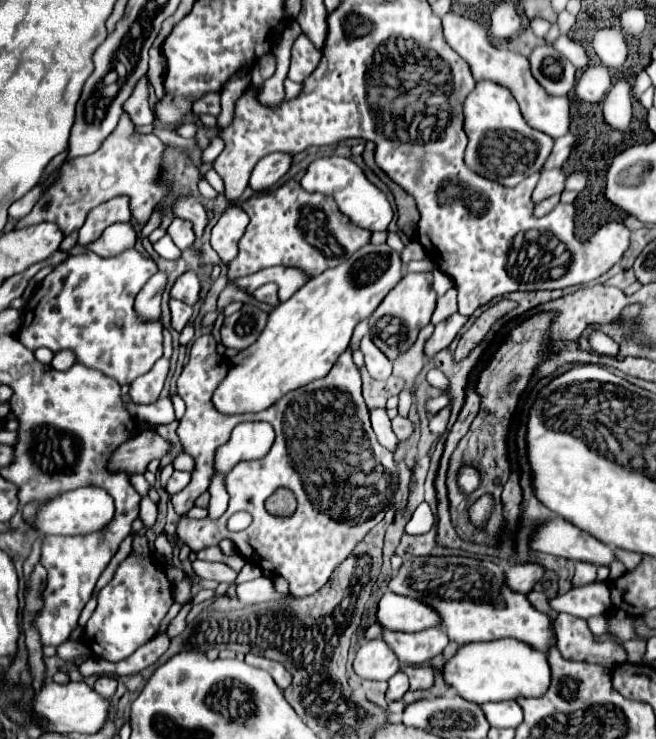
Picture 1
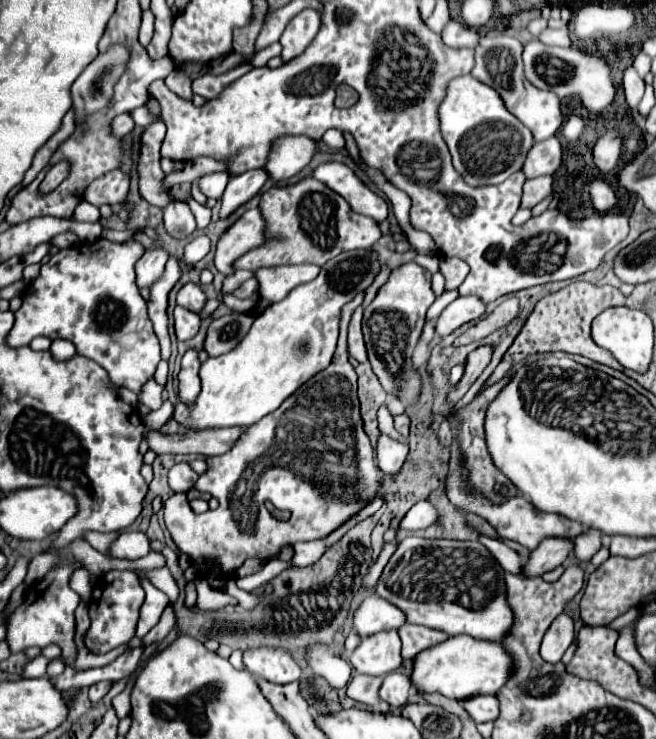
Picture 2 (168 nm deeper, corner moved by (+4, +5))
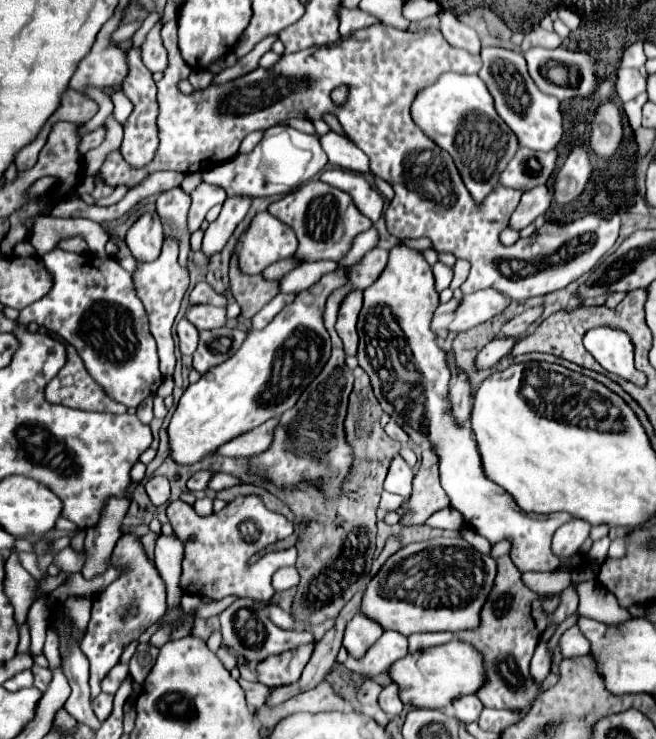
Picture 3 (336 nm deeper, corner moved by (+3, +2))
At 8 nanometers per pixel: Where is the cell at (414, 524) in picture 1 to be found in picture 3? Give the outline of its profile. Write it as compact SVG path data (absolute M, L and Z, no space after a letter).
M441 509L437 513L433 513L429 519L427 519L427 525L429 527L439 527L439 529L455 529L459 531L463 527L463 517L459 517L459 511L457 509Z

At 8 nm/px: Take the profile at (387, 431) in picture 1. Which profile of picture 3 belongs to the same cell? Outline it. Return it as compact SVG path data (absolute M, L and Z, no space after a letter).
M395 457L395 461L391 463L391 469L387 473L387 479L385 479L385 489L389 493L397 493L397 495L409 499L411 491L413 491L411 481L413 481L413 471L407 467L403 457Z

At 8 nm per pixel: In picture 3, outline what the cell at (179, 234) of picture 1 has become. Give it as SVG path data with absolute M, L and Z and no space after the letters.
M173 187L157 197L157 213L163 221L165 237L179 237L181 241L181 253L179 253L181 267L187 267L187 255L189 255L189 233L185 223L189 205L191 197L181 187Z

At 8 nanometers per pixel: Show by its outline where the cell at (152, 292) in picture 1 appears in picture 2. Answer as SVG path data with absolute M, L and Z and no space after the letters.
M152 248L148 250L142 260L138 260L136 266L136 284L138 288L150 288L162 274L166 266L168 254L162 248Z

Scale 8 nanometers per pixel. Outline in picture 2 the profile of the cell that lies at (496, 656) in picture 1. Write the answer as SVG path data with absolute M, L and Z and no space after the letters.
M450 636L438 646L422 650L414 662L414 672L410 676L412 684L420 692L440 692L448 698L468 700L478 694L498 694L500 688L514 674L514 656L504 648L502 642L476 640L472 636Z

